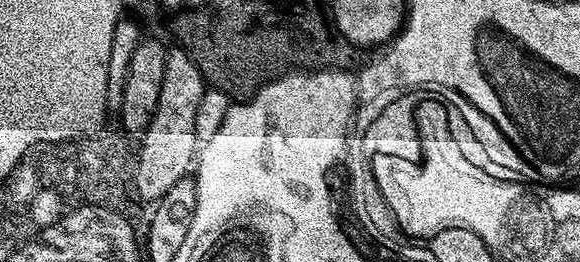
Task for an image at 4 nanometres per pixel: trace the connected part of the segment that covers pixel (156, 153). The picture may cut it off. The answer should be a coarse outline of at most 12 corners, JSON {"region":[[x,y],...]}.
{"region":[[167,53],[157,110],[133,160],[133,192],[157,202],[192,171],[204,91]]}

